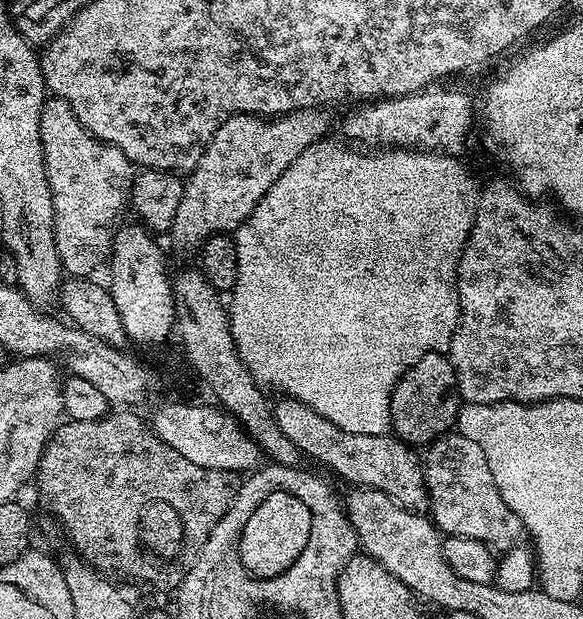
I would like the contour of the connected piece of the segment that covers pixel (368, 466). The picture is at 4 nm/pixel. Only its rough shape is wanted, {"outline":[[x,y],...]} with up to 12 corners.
{"outline":[[298,399],[287,441],[349,485],[428,508],[423,459],[392,434],[347,433]]}

